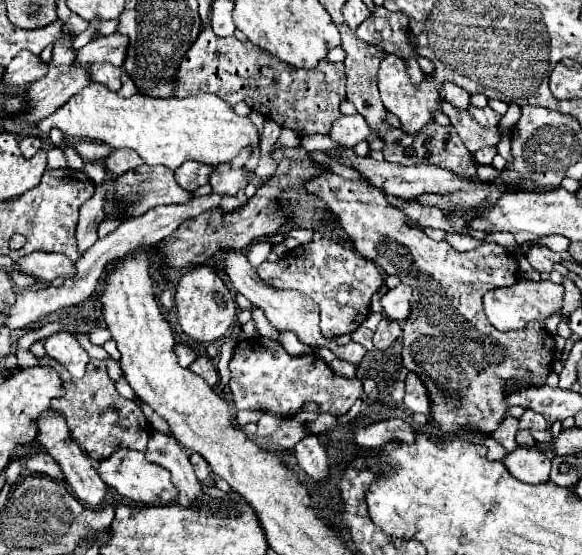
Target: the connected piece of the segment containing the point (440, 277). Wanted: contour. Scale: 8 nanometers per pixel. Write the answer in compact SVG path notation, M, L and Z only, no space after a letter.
M328 171L318 179L308 181L306 189L318 195L330 207L337 222L354 241L354 247L360 255L372 259L388 275L406 277L406 285L412 287L412 311L402 323L402 365L420 377L428 391L428 397L432 397L430 421L436 425L436 429L440 429L442 433L460 433L468 429L468 433L490 435L508 417L508 405L504 401L504 387L508 383L524 379L526 373L532 375L532 387L542 387L546 383L546 377L552 371L556 345L554 337L548 335L544 323L528 323L524 331L504 333L488 323L482 309L482 297L486 291L492 291L496 287L510 287L518 281L520 265L514 253L506 251L496 243L484 243L468 253L458 253L446 241L432 241L424 231L408 227L402 219L402 213L390 207L384 195L366 179L346 181L336 173Z

